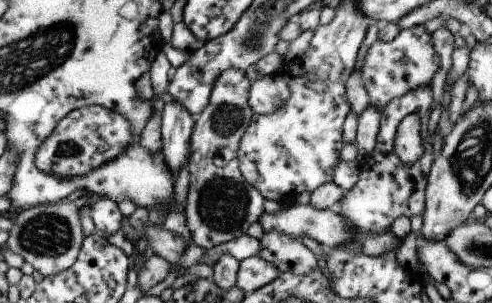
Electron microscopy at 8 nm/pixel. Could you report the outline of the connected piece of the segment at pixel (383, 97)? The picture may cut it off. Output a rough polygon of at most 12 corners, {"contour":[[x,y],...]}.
{"contour":[[422,26],[366,50],[361,81],[380,112],[430,85],[439,65]]}

